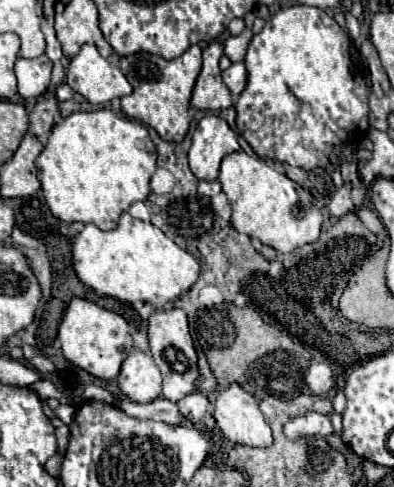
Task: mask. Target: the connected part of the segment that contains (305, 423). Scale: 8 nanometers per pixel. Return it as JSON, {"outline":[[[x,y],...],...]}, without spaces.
{"outline":[[[309,412],[305,416],[297,416],[293,420],[289,420],[285,424],[285,434],[295,440],[299,436],[307,436],[307,434],[333,434],[333,426],[329,422],[329,416],[317,414],[317,412]]]}

